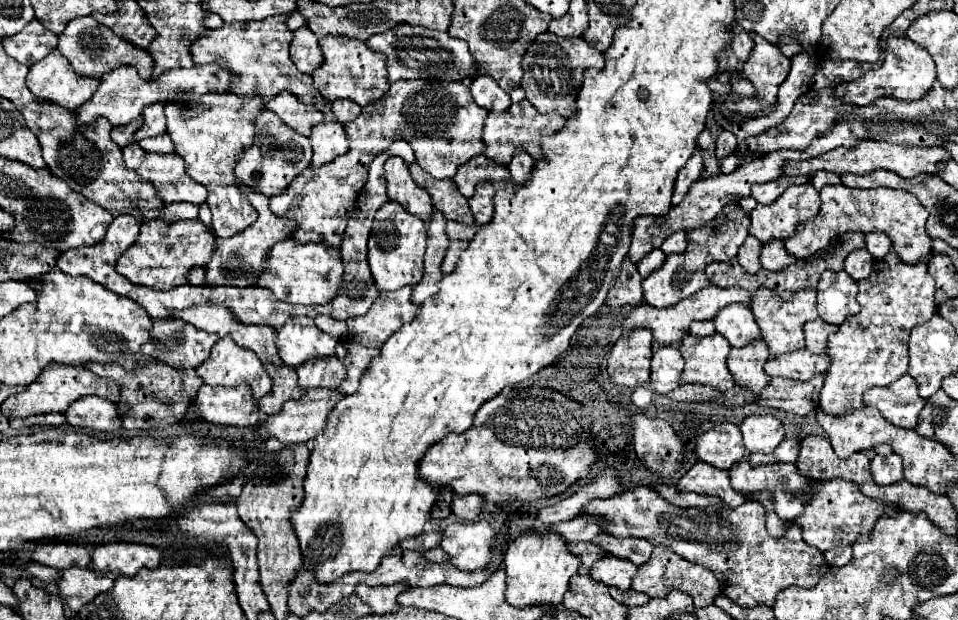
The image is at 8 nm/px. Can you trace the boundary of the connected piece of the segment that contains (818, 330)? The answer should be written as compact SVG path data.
M814 319L814 321L808 321L804 325L804 343L806 343L806 349L812 351L812 353L826 353L826 347L828 347L828 335L834 333L838 327L836 325L830 325L822 319Z

